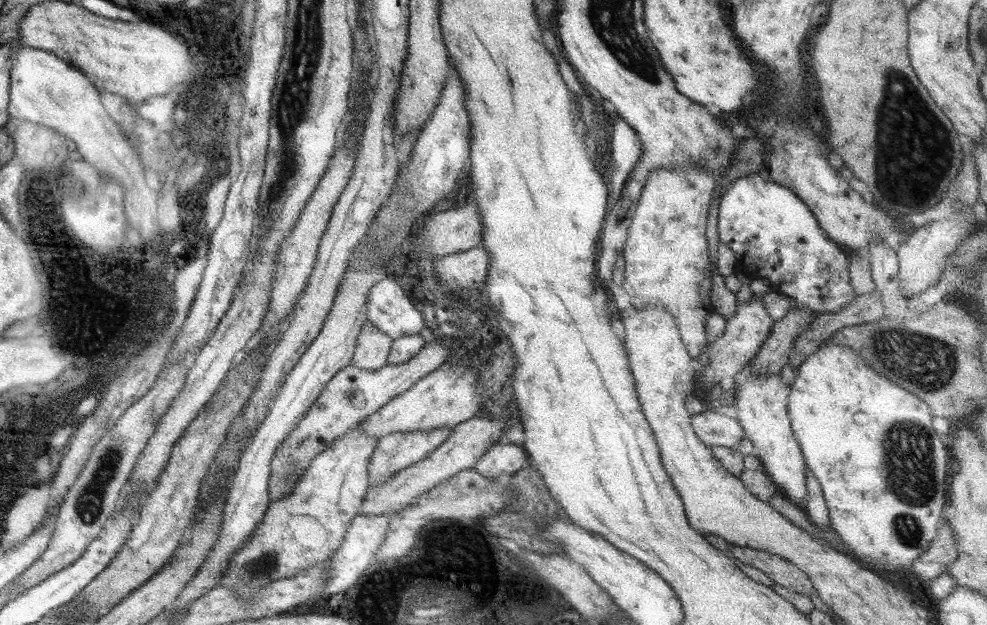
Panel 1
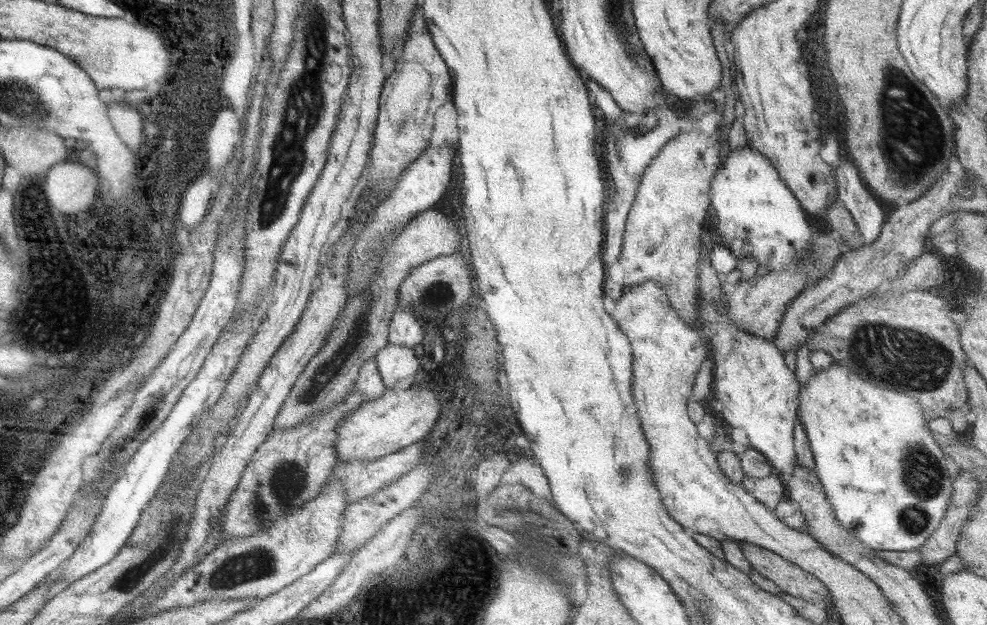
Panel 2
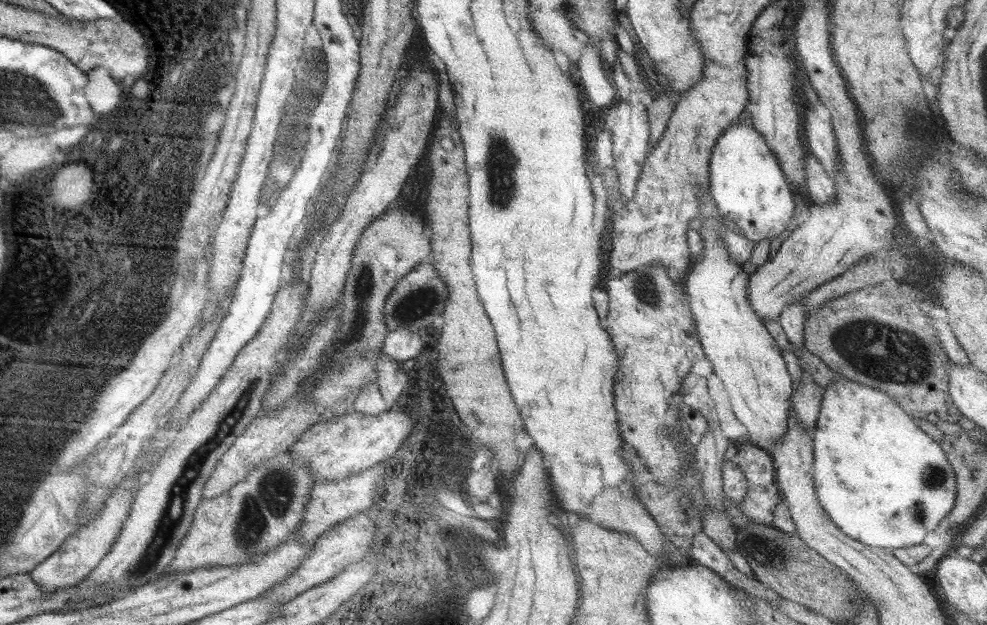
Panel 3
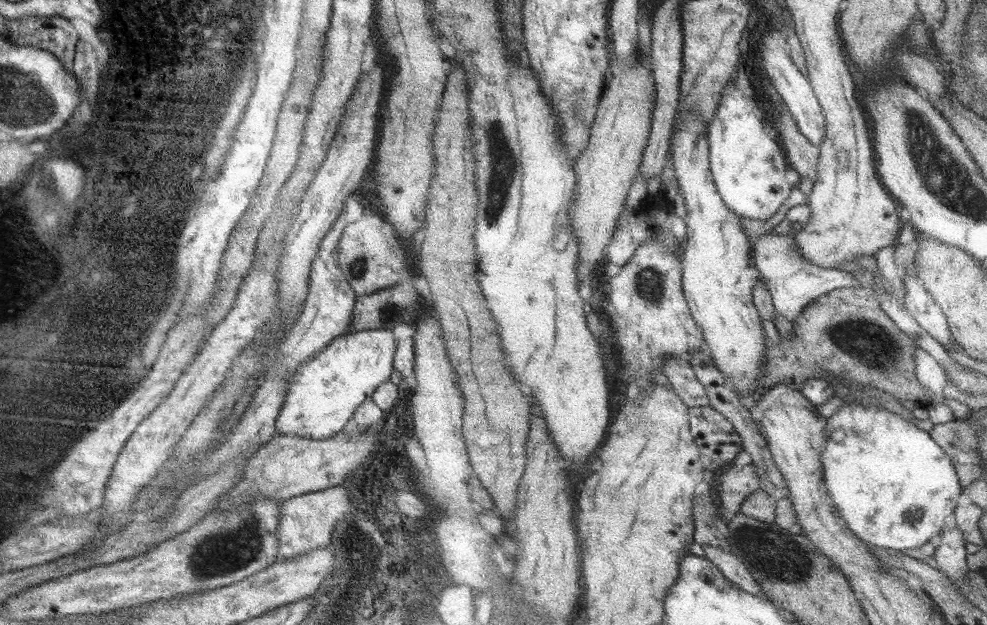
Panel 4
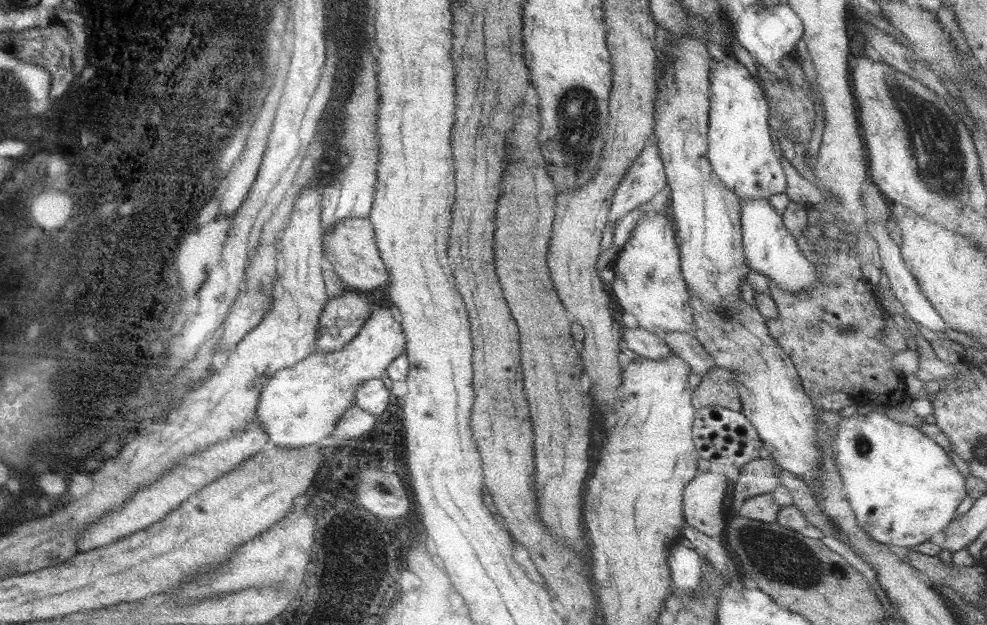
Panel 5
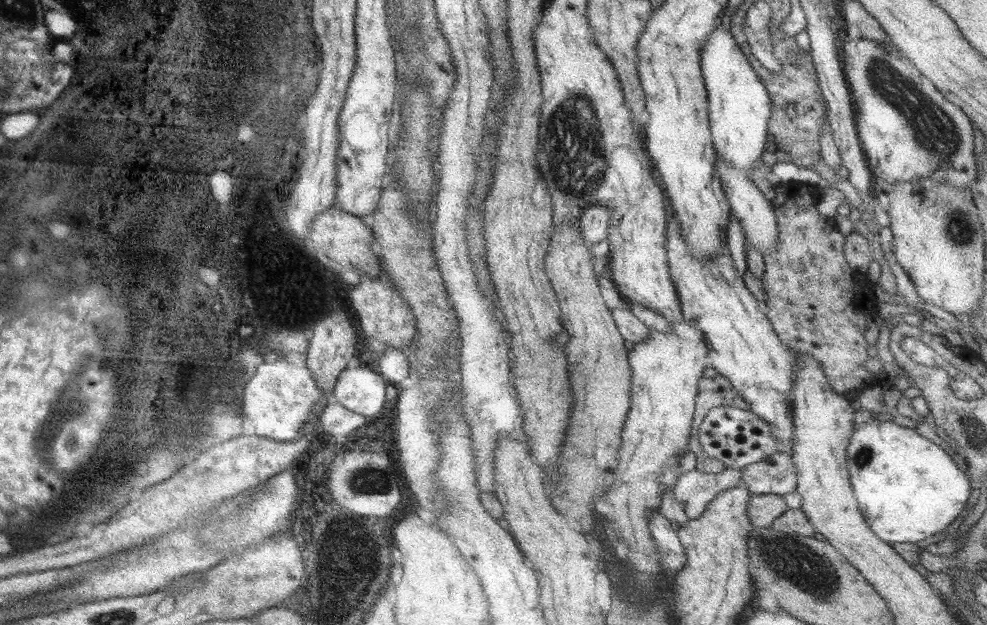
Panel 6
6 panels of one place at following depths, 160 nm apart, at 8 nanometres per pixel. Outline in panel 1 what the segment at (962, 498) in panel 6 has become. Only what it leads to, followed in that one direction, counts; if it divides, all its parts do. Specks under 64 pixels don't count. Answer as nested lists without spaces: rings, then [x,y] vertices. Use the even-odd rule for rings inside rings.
[[[832,344],[828,347],[820,347],[818,351],[806,357],[806,360],[797,366],[796,378],[790,385],[790,401],[787,411],[791,418],[791,429],[796,435],[798,444],[807,467],[821,484],[823,495],[829,510],[831,527],[840,535],[840,538],[848,545],[850,554],[862,560],[862,564],[868,564],[872,571],[894,572],[902,568],[910,567],[911,564],[928,550],[929,544],[937,535],[937,528],[945,520],[945,511],[948,504],[948,480],[950,476],[950,454],[946,444],[940,441],[940,436],[932,427],[931,410],[928,404],[920,400],[919,396],[902,390],[900,386],[888,382],[880,374],[876,374],[867,362],[854,353],[849,347]]]

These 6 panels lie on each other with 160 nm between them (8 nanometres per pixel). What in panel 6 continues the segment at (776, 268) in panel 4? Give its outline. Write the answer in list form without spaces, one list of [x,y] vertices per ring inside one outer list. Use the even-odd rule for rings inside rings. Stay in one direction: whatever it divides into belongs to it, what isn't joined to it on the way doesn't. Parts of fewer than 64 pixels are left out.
[[[717,157],[715,167],[720,175],[721,187],[728,200],[728,205],[732,209],[732,214],[740,222],[744,229],[746,244],[756,247],[765,256],[773,251],[777,243],[778,229],[776,225],[776,215],[774,207],[767,196],[750,180],[750,176],[744,171],[735,169],[730,163]]]

